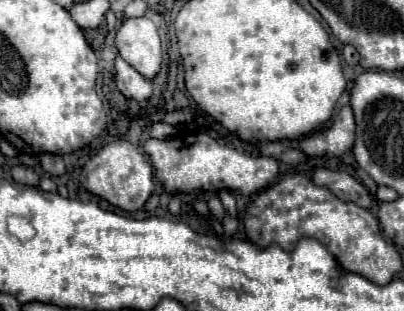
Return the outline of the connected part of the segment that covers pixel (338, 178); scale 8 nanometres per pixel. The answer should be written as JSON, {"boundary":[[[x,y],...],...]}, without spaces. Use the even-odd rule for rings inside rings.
{"boundary":[[[317,168],[313,174],[313,182],[317,186],[329,188],[337,198],[341,198],[345,202],[353,202],[361,208],[371,208],[371,202],[373,202],[371,194],[367,192],[367,188],[357,178],[349,176],[347,172]]]}

